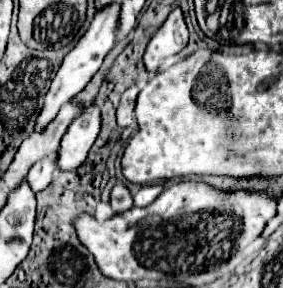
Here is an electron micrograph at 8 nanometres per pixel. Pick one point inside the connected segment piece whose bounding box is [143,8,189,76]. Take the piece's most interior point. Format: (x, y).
(172, 36)

